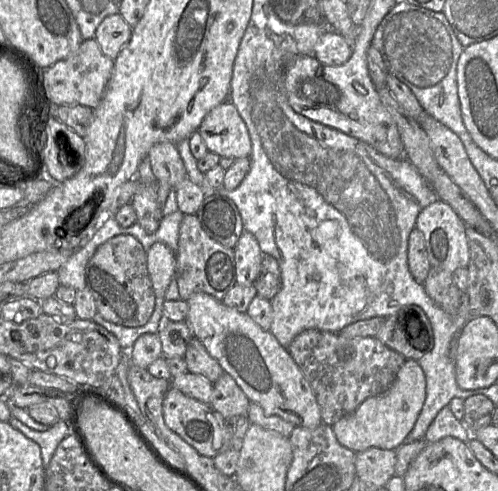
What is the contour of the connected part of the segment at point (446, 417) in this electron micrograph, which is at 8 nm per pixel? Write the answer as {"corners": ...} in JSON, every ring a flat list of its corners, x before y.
{"corners":[[448,405,440,410,428,428,424,440,426,440,427,443,435,443,449,436,469,443,472,434,463,421,458,420,454,416]]}

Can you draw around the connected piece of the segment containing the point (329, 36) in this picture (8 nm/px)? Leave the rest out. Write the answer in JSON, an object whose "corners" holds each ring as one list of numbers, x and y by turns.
{"corners":[[327,29,315,43,314,57,323,65,339,66,345,63,352,53,352,47,339,33]]}

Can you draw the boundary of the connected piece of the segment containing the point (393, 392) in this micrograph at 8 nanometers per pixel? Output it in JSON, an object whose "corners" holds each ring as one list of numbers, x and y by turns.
{"corners":[[406,359,392,385,382,394,370,397,332,427,339,443,355,453,369,448,397,450,413,430,426,399,426,377,418,361]]}

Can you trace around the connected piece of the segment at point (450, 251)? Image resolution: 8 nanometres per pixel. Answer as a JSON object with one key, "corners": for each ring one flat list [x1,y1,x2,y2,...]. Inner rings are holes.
{"corners":[[438,199,425,207,419,213,415,227,424,236,431,266,441,268,450,273,459,268,468,267,470,250,466,236,467,225,449,204]]}

